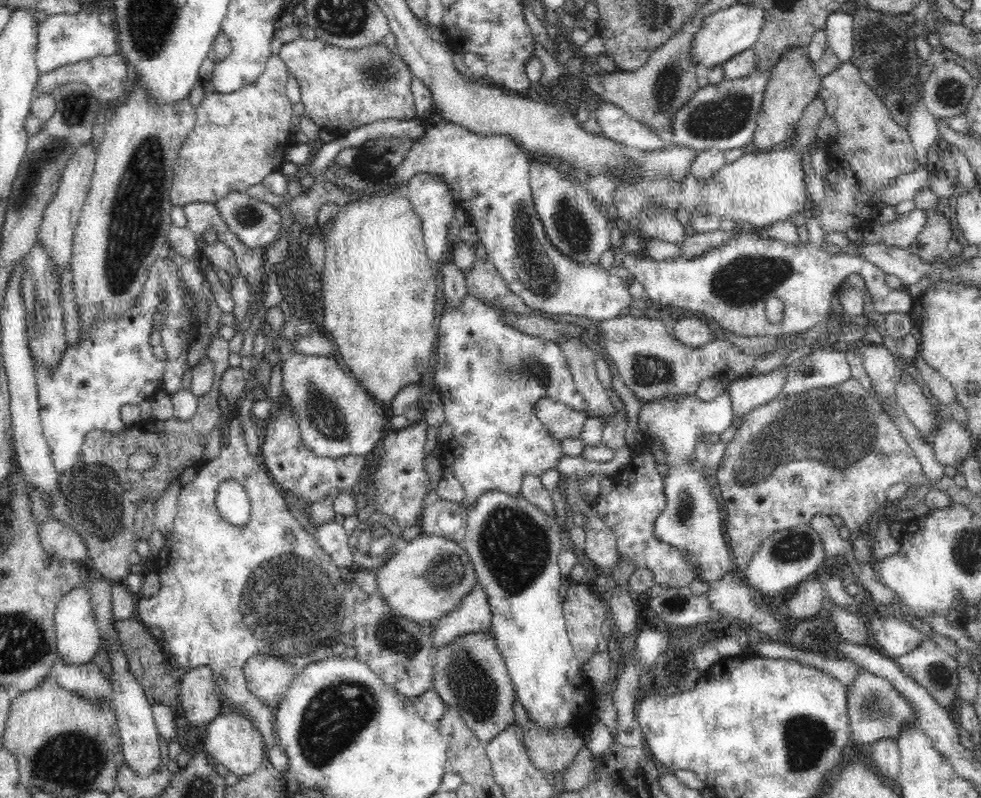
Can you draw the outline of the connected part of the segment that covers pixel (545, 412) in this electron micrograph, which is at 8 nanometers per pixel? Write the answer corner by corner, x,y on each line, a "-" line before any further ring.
546,398
535,406
535,415
544,428
558,439
578,438
588,418
584,410
574,410
572,407

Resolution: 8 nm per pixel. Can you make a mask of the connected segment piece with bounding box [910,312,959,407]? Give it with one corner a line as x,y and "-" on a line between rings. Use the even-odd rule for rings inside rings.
912,314
912,332
911,335
916,338
918,342
918,352
916,356
913,358
915,360
913,362
914,366
917,368
918,374
922,376
922,380
925,382
927,393
933,401
942,403
942,405
951,407
955,402
959,402
957,400
956,391
954,391
954,387
946,380
942,378
938,372
936,372
923,358
922,358
922,340
921,334
919,332
919,328
917,326
915,316

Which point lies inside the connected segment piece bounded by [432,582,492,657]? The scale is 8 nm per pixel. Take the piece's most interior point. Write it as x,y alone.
473,615

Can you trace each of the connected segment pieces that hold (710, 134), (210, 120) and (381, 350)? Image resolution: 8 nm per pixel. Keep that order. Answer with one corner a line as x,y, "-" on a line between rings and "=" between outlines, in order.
753,67
740,80
724,80
700,87
686,105
680,107
672,122
672,134
668,136
673,147
686,147
694,151
729,151
751,143
755,134
763,96
769,79
769,70
=
273,54
260,76
248,86
230,94
214,92
205,95
196,107
197,120
191,134
184,140
178,159
173,167
171,202
184,205
198,202
216,202
229,192
246,193
252,186
261,184
272,172
280,170
288,160
287,149
292,146
292,105
286,96
289,72
278,54
=
370,194
341,205
325,236
326,263
323,269
324,320
322,326
338,346
342,362
366,393
390,404
402,388
418,382
428,368
430,353
437,342
434,327
438,311
439,265
433,267
422,249
420,217
412,212
405,194

